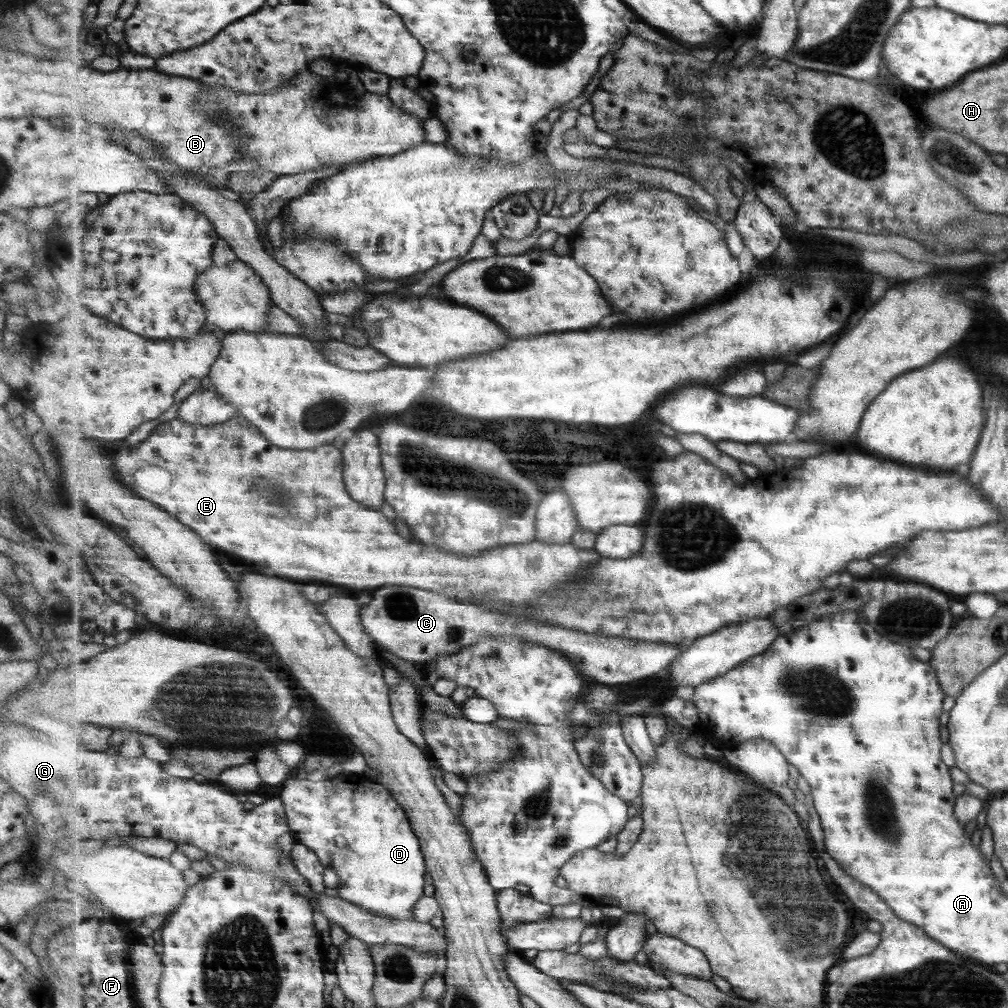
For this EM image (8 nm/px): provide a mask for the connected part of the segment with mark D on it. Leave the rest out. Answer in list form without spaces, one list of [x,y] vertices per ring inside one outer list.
[[[343,772],[332,778],[327,778],[324,781],[313,781],[297,778],[296,774],[289,777],[276,793],[279,793],[283,804],[286,805],[286,813],[288,814],[289,832],[292,834],[295,842],[305,844],[320,858],[325,868],[333,869],[339,875],[340,881],[338,884],[338,896],[345,900],[351,901],[353,904],[359,905],[361,908],[367,909],[369,912],[374,912],[377,916],[385,916],[391,920],[414,920],[414,910],[416,904],[425,896],[425,874],[428,873],[426,867],[426,856],[422,851],[422,843],[419,840],[417,833],[414,831],[410,817],[407,816],[406,809],[395,800],[393,793],[387,790],[386,786],[379,784],[369,778],[353,780],[353,776],[347,776],[347,784],[345,784],[345,775]]]

